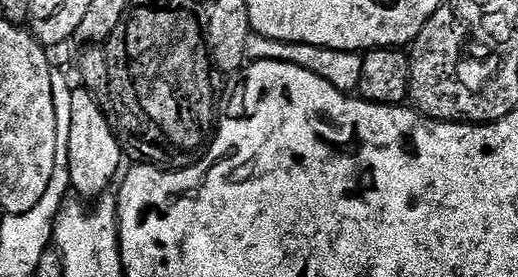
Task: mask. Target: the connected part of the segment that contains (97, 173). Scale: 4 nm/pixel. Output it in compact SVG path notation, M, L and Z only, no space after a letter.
M85 87L78 90L70 97L70 142L64 145L64 160L70 164L70 183L76 190L77 196L97 198L111 188L110 180L119 176L123 168L122 156L124 150L118 143L118 134L111 118L102 114L93 93Z

